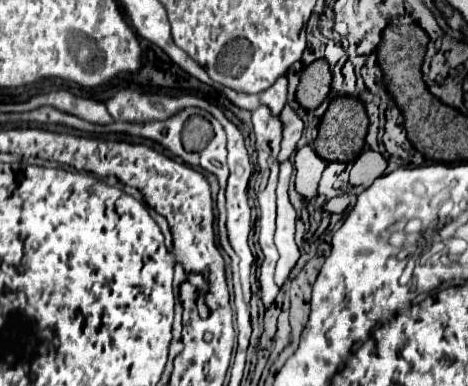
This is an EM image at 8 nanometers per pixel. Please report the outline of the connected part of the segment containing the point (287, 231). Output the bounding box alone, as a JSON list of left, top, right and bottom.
[276,160,300,286]

